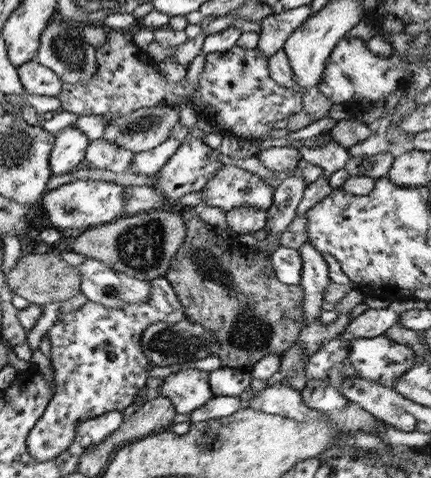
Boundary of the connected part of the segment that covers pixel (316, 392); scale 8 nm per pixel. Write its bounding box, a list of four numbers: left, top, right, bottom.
[299,379,350,412]

